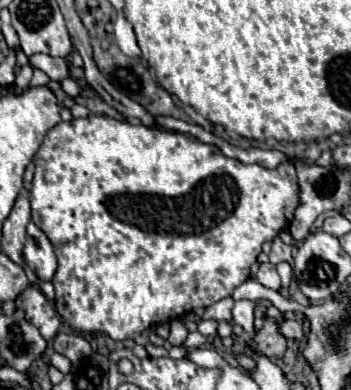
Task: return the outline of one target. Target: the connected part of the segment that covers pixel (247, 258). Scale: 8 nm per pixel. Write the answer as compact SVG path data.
M88 115L86 119L72 119L70 123L54 125L34 157L34 181L30 189L30 211L32 221L48 235L54 253L58 257L58 269L52 279L56 291L56 311L78 331L86 333L106 333L114 341L134 339L142 331L154 327L156 323L166 323L174 317L182 317L196 307L208 307L224 297L250 277L250 265L262 249L262 243L274 239L292 221L294 209L298 207L298 177L296 169L288 163L280 163L276 169L264 169L260 165L242 165L238 159L224 157L214 145L200 143L188 135L166 131L166 129L146 129L144 125L130 125L128 121L118 121L106 115Z

